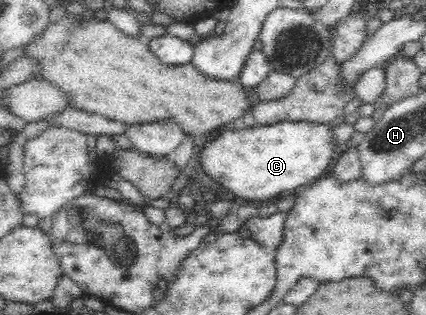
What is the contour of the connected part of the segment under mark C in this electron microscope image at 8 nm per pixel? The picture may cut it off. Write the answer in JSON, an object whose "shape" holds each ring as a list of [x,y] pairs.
{"shape":[[[252,121],[247,123],[247,126],[244,128],[227,128],[225,130],[219,131],[216,133],[216,137],[211,138],[207,137],[205,139],[205,144],[202,146],[199,152],[199,164],[201,170],[205,172],[214,182],[222,184],[226,190],[232,192],[236,197],[246,200],[247,202],[256,201],[268,201],[268,198],[274,198],[281,194],[282,197],[288,195],[282,195],[282,192],[288,192],[288,190],[296,190],[298,186],[302,184],[311,184],[314,181],[320,179],[322,176],[327,174],[328,162],[332,160],[332,154],[334,154],[334,141],[332,141],[332,130],[330,130],[330,124],[335,125],[335,123],[313,123],[313,122],[292,122],[292,121],[282,121],[276,124],[268,125],[257,125]]]}

